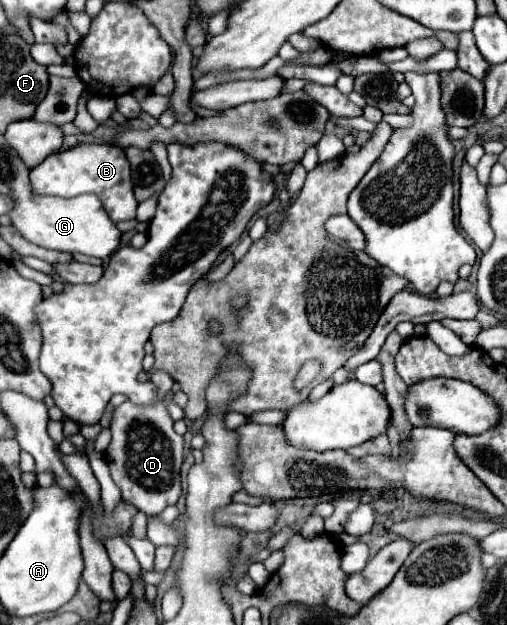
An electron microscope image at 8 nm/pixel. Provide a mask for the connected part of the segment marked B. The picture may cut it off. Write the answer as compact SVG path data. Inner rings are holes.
M79 144L71 150L51 154L37 168L31 170L31 188L39 196L73 198L79 194L95 194L103 202L113 222L135 218L137 200L133 196L133 184L129 174L129 162L121 148L109 144Z

